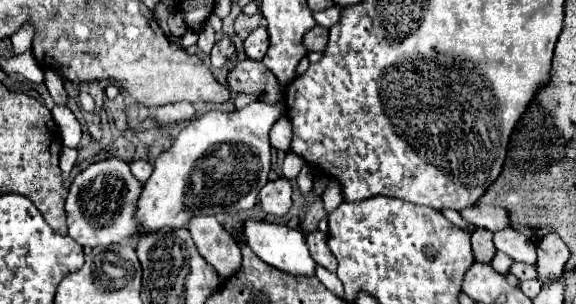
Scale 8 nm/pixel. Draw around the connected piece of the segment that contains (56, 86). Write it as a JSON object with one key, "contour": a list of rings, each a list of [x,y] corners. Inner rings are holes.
{"contour":[[[44,71],[44,75],[46,75],[46,87],[50,89],[52,99],[54,99],[58,105],[66,105],[68,95],[66,95],[66,91],[64,91],[62,75],[56,73],[56,71]]]}

